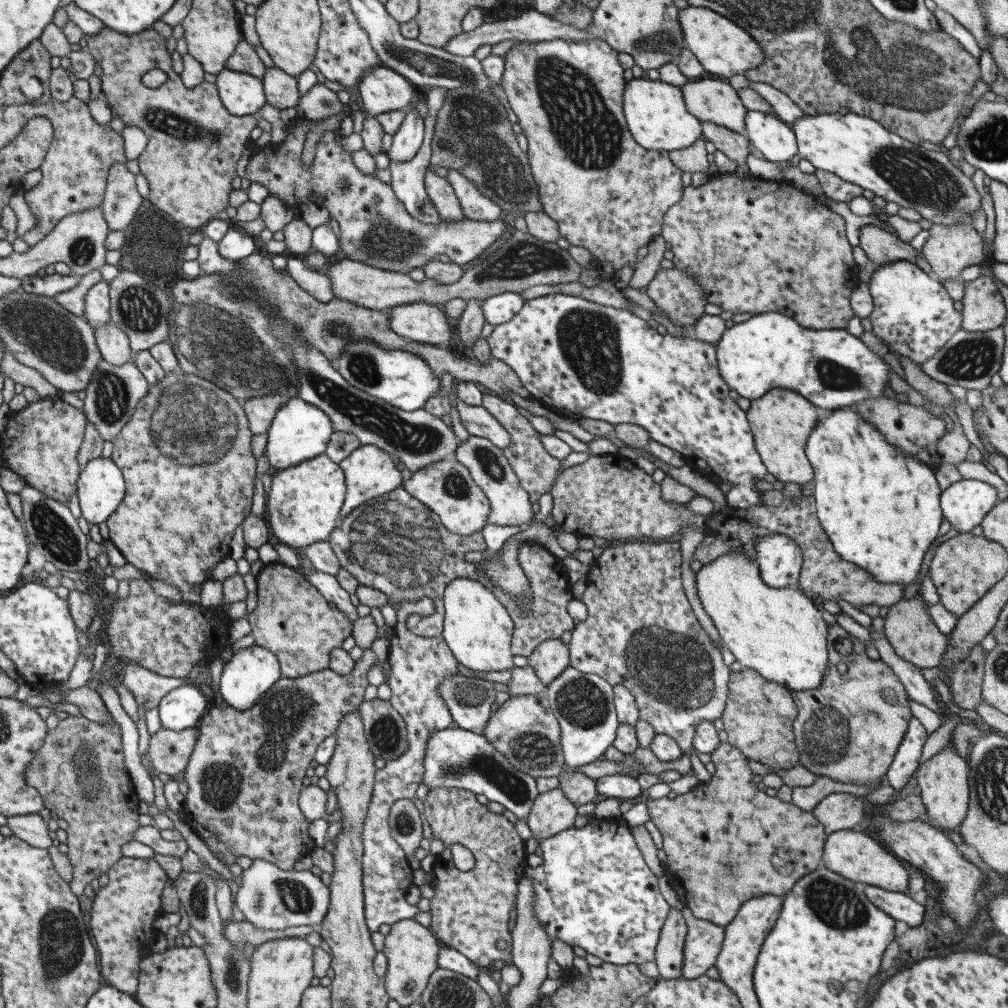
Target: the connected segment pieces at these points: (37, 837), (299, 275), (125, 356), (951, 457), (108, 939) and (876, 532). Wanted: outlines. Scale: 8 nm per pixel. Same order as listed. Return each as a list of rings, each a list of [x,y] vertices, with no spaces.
[[[39,813],[7,817],[7,824],[13,834],[32,846],[48,849],[52,838],[48,835],[48,823]]]
[[[296,258],[287,260],[287,272],[309,295],[327,303],[333,299],[332,281],[327,274],[320,274],[310,269],[303,261]]]
[[[110,321],[95,329],[95,339],[101,358],[114,366],[122,366],[134,359],[136,353],[130,346],[128,335]]]
[[[956,423],[953,431],[939,438],[937,451],[941,460],[946,464],[958,465],[964,460],[981,462],[983,458],[980,450],[966,439],[966,435],[958,423]]]
[[[122,857],[107,873],[109,879],[106,886],[96,893],[92,903],[90,930],[92,938],[96,942],[97,953],[100,954],[101,976],[104,983],[110,983],[112,987],[122,992],[134,995],[138,988],[139,964],[142,960],[139,949],[142,945],[149,945],[159,935],[153,925],[154,920],[163,914],[162,890],[164,890],[168,876],[153,858]]]
[[[850,407],[833,409],[830,416],[826,416],[824,420],[816,423],[816,428],[812,429],[808,437],[805,453],[812,468],[814,468],[812,485],[814,487],[813,497],[817,504],[817,517],[822,528],[830,537],[836,552],[844,560],[853,562],[860,568],[863,568],[869,575],[872,575],[877,581],[880,581],[880,584],[900,584],[900,586],[908,586],[916,582],[918,573],[922,568],[922,560],[926,556],[926,551],[939,536],[938,530],[940,530],[940,522],[942,522],[943,518],[941,511],[941,490],[938,481],[936,481],[934,469],[916,457],[905,455],[899,446],[889,443],[887,438],[873,424],[865,421],[863,416],[860,416]]]

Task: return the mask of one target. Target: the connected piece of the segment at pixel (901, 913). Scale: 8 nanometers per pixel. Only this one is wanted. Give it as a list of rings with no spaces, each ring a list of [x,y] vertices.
[[[867,885],[865,895],[880,910],[895,921],[905,922],[909,927],[918,926],[924,918],[924,905],[916,902],[911,895],[903,892],[890,892],[878,886]]]

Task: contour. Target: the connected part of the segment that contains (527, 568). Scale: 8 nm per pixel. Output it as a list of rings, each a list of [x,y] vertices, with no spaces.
[[[538,542],[525,543],[519,548],[518,560],[521,562],[521,569],[528,577],[528,584],[532,589],[532,601],[526,601],[524,597],[512,597],[504,593],[498,585],[491,586],[490,592],[506,607],[513,620],[512,655],[530,657],[541,642],[560,639],[564,632],[574,629],[575,624],[568,614],[568,604],[576,596],[568,580],[568,571],[564,563],[543,545]]]

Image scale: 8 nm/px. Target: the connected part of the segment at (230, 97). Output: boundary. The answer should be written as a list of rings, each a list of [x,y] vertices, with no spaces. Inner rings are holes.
[[[228,68],[222,69],[216,74],[216,82],[219,97],[224,108],[233,116],[258,116],[260,110],[267,102],[262,81],[248,73],[236,72]]]

